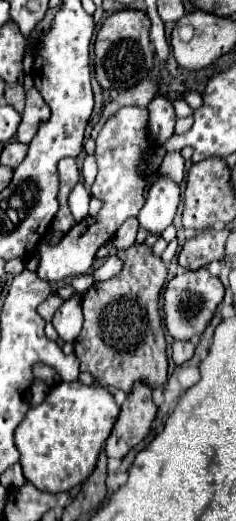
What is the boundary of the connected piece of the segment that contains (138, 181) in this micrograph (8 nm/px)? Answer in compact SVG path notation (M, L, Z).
M130 106L130 108L122 108L118 110L102 128L100 136L96 138L96 162L98 162L98 176L96 176L96 182L92 184L90 192L92 196L98 196L98 200L104 202L104 208L100 210L100 214L92 220L84 220L84 222L78 222L72 232L68 232L56 246L48 246L48 238L50 234L46 236L46 240L40 244L38 248L38 254L40 254L40 266L38 266L38 276L42 280L48 278L48 282L60 282L60 280L66 280L66 278L72 278L76 274L86 274L94 262L94 256L96 256L96 250L100 246L104 246L112 236L114 232L122 226L122 222L130 216L138 216L142 204L144 204L144 190L146 190L146 182L142 182L142 178L138 178L136 174L136 166L146 158L148 154L148 132L146 132L146 124L148 124L148 110L142 110L142 108L136 108L136 106Z

